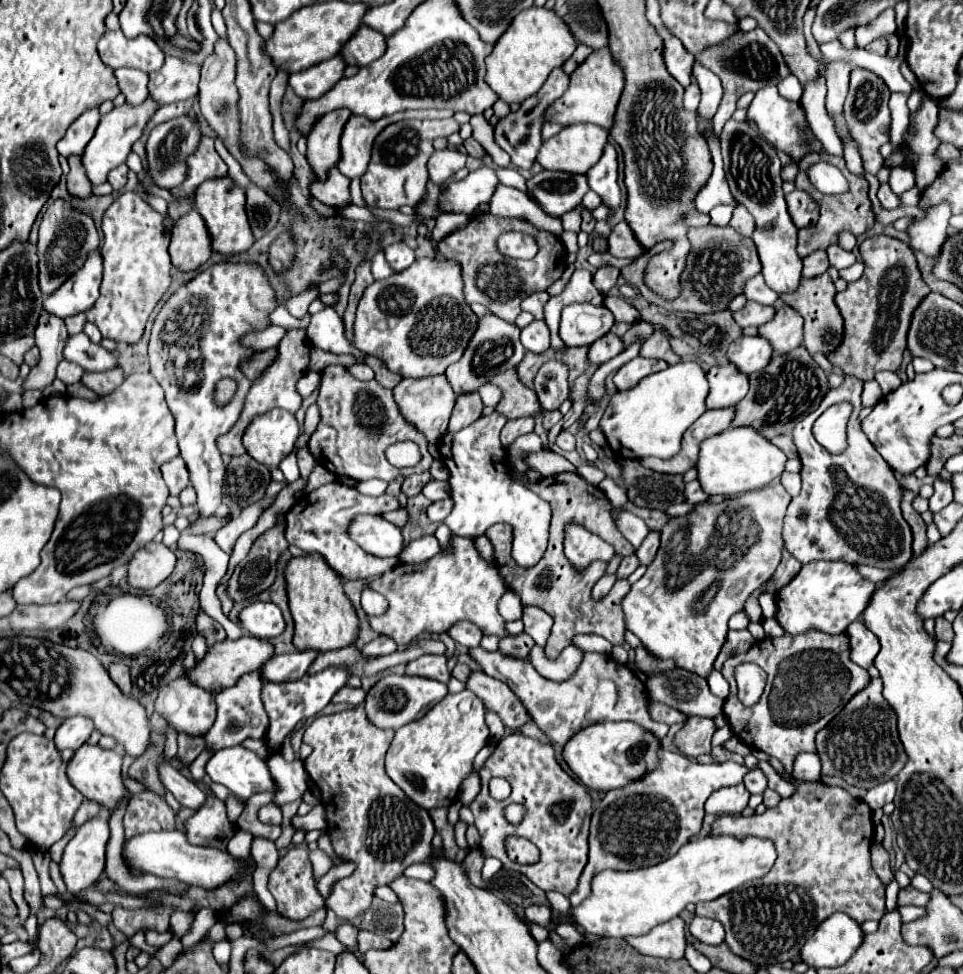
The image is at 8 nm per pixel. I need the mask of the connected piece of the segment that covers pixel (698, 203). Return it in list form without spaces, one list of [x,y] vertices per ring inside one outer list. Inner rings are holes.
[[[710,127],[708,131],[708,145],[711,151],[714,167],[712,177],[708,179],[706,185],[700,190],[694,200],[694,205],[698,211],[708,213],[719,204],[728,204],[736,207],[738,202],[730,195],[728,183],[724,177],[723,159],[721,155],[720,139]]]

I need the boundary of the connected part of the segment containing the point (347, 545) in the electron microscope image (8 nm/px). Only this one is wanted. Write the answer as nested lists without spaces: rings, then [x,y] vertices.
[[[338,481],[326,483],[320,489],[304,495],[288,513],[286,513],[286,531],[284,537],[290,545],[300,547],[302,551],[318,551],[324,561],[342,577],[348,581],[364,581],[370,577],[380,577],[385,572],[396,567],[397,557],[379,558],[368,555],[364,549],[358,549],[358,545],[348,535],[348,525],[356,515],[378,515],[378,511],[394,511],[400,509],[400,503],[394,495],[380,495],[380,497],[368,497],[362,495],[356,487],[342,485]]]

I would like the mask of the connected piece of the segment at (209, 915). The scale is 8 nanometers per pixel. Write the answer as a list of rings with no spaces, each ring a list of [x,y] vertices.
[[[211,907],[201,908],[196,914],[190,930],[183,936],[182,945],[188,947],[197,943],[218,921],[216,910]]]

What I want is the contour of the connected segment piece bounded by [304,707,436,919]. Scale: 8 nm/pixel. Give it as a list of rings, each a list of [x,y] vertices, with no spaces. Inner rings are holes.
[[[362,707],[334,713],[334,715],[320,715],[304,731],[304,743],[312,747],[312,753],[304,761],[304,767],[310,779],[316,783],[320,791],[320,799],[324,799],[322,805],[326,809],[326,821],[328,821],[326,831],[332,839],[332,847],[346,861],[358,863],[358,869],[350,877],[340,879],[334,885],[334,895],[330,895],[330,909],[340,919],[358,917],[362,911],[370,907],[372,889],[376,885],[390,883],[394,877],[402,875],[402,871],[408,865],[428,861],[432,853],[432,837],[436,829],[428,811],[420,809],[414,801],[408,801],[408,797],[404,797],[404,791],[398,789],[398,785],[390,781],[390,777],[386,775],[384,757],[392,739],[394,739],[394,731],[372,725]]]

